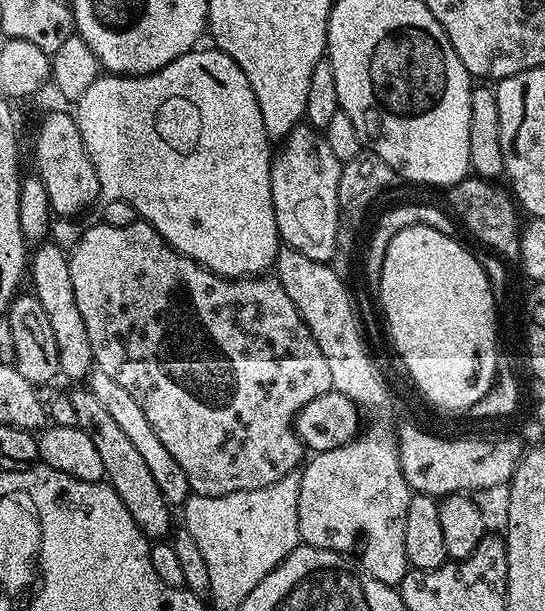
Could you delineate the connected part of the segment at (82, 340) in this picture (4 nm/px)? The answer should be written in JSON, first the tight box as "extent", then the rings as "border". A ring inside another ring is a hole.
{"extent":[30,241,93,381],"border":[[[44,241],[39,244],[36,252],[30,255],[30,275],[32,271],[31,294],[42,305],[46,312],[46,318],[50,321],[50,329],[54,329],[54,341],[58,341],[58,365],[60,375],[72,381],[84,381],[88,378],[89,371],[93,370],[92,350],[90,349],[90,336],[86,333],[86,324],[82,322],[82,312],[78,310],[78,301],[74,301],[74,285],[70,282],[70,265],[68,264],[69,252],[51,241]]]}

